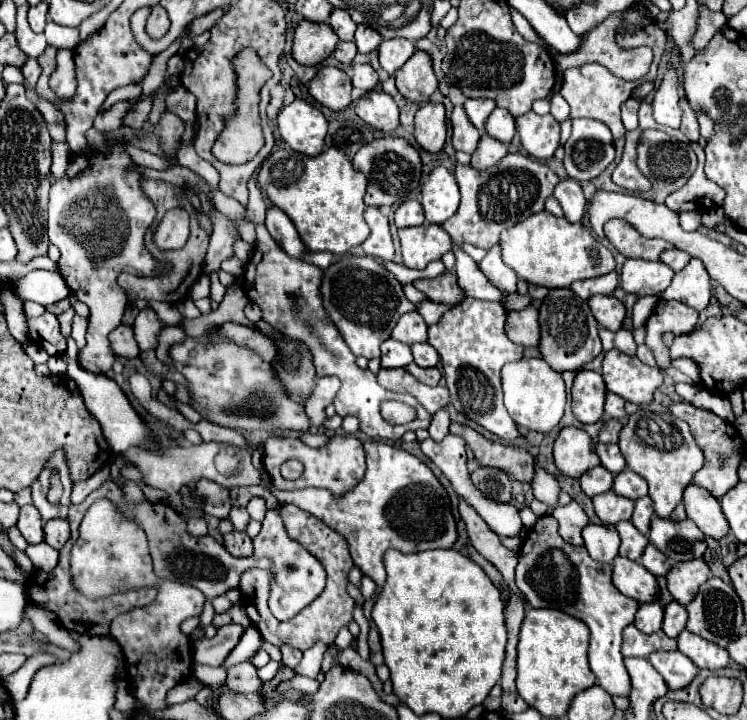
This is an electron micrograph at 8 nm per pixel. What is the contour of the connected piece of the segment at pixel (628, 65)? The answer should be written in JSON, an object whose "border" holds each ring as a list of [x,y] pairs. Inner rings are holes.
{"border":[[[611,14],[601,24],[596,26],[587,36],[581,36],[581,46],[573,52],[573,54],[559,54],[555,56],[555,66],[559,72],[565,72],[567,68],[575,68],[575,66],[583,66],[587,62],[599,62],[603,66],[607,66],[613,74],[625,78],[625,80],[639,80],[649,72],[651,60],[653,60],[653,52],[651,50],[623,50],[619,48],[615,42],[614,29],[617,24],[621,24],[619,14]]]}

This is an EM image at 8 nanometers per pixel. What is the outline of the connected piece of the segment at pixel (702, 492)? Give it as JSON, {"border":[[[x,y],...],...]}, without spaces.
{"border":[[[689,484],[683,492],[683,504],[687,518],[691,518],[705,536],[719,540],[729,532],[729,524],[721,512],[719,502],[705,488]]]}

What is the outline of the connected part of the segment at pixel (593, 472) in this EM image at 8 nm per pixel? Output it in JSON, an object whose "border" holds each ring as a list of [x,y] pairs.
{"border":[[[597,466],[597,468],[587,470],[587,472],[579,478],[579,482],[581,482],[581,490],[583,490],[589,498],[593,498],[593,496],[597,496],[597,494],[603,494],[603,492],[611,490],[611,486],[613,486],[613,474],[611,474],[609,470],[605,470],[603,466]]]}

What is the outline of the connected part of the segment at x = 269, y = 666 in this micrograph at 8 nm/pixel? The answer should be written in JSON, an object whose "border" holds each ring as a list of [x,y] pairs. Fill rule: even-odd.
{"border":[[[270,660],[265,666],[257,669],[259,678],[264,682],[273,679],[278,671],[278,667],[278,662]]]}

